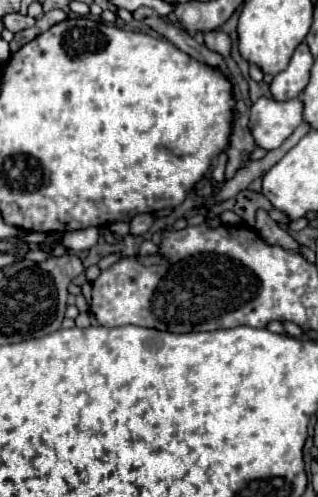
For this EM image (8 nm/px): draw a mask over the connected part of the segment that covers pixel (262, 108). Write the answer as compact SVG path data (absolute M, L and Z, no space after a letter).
M260 98L250 108L250 132L256 146L264 150L278 148L302 124L302 100L278 102Z

